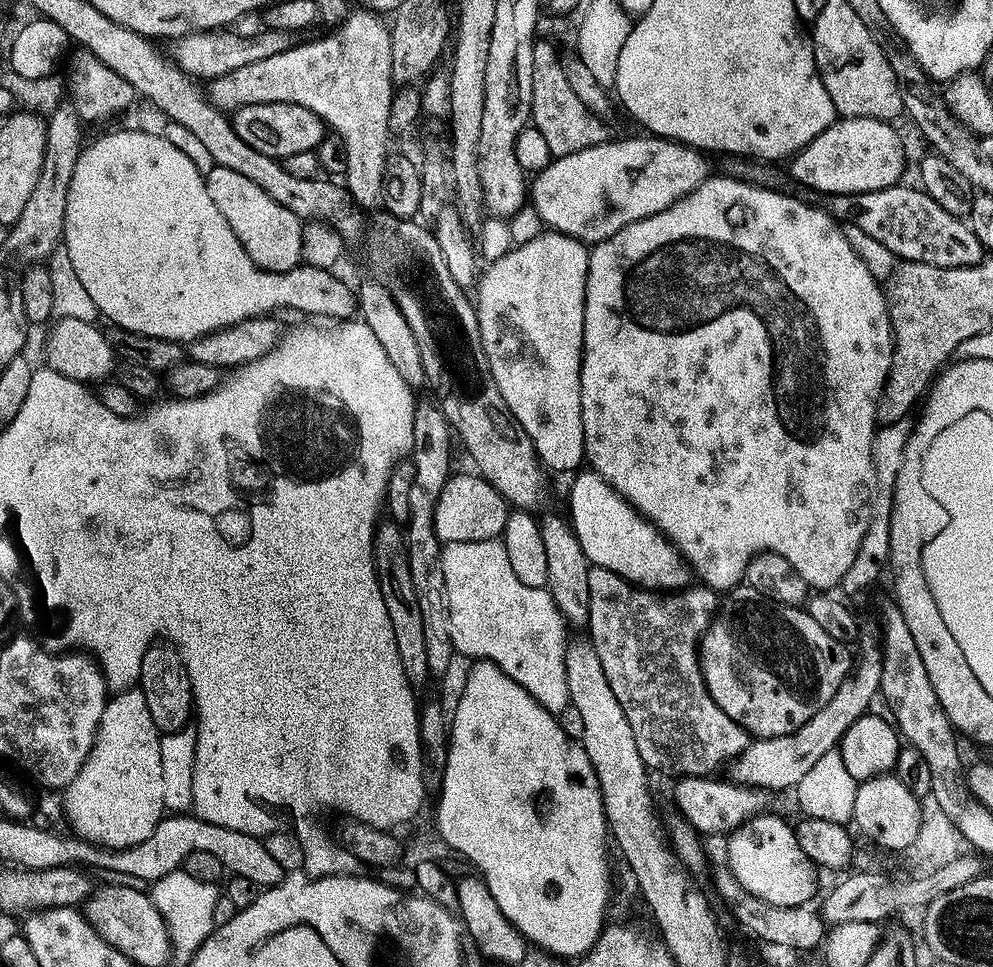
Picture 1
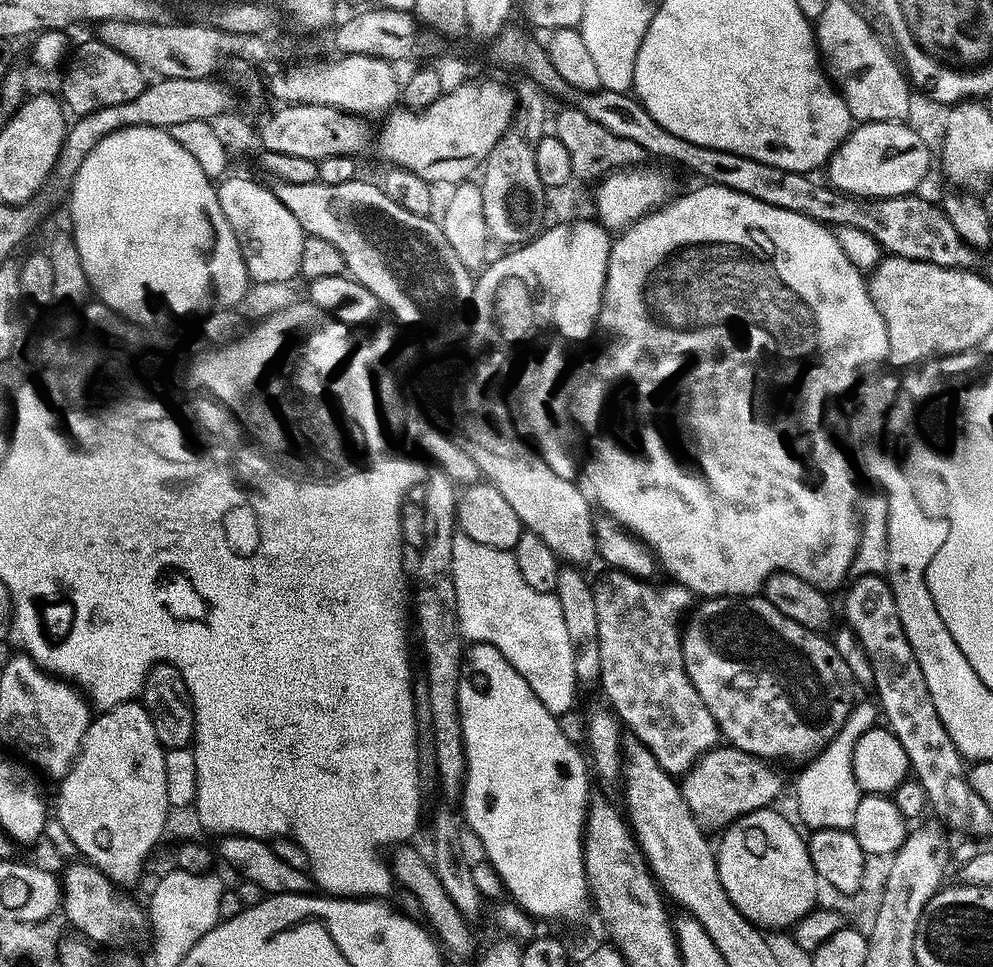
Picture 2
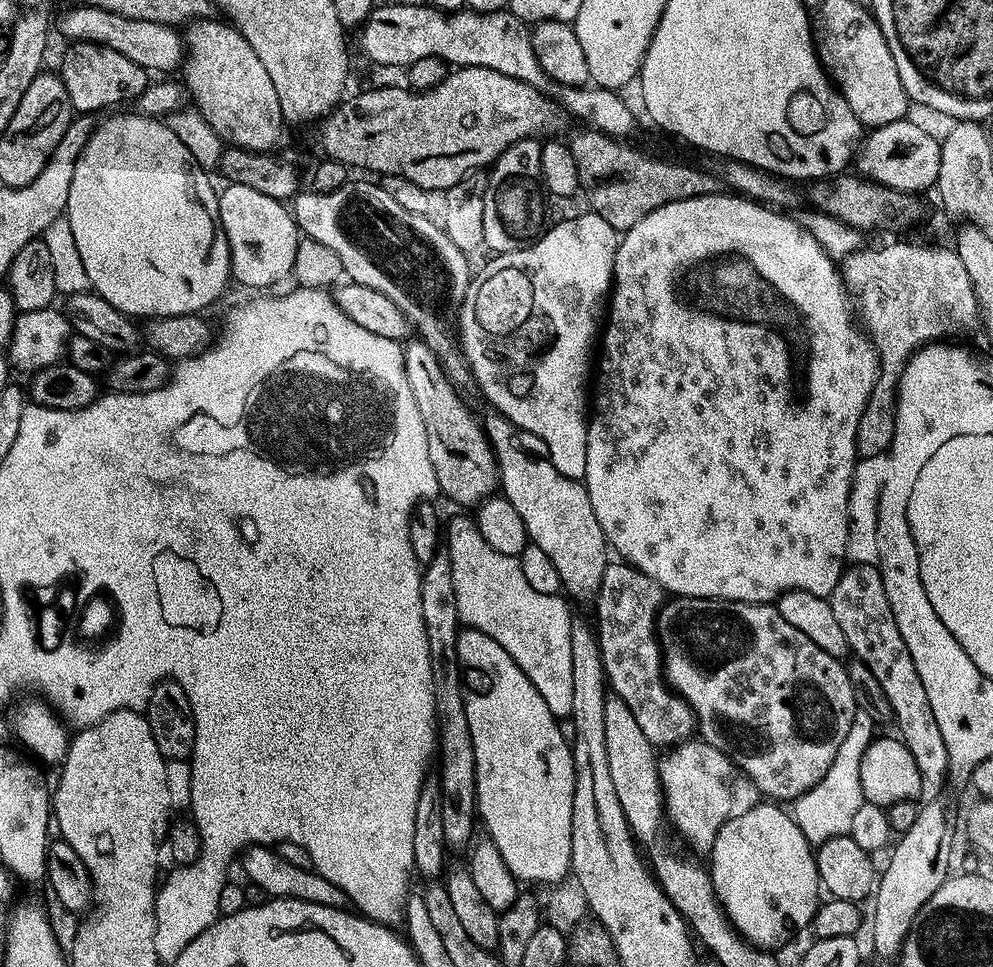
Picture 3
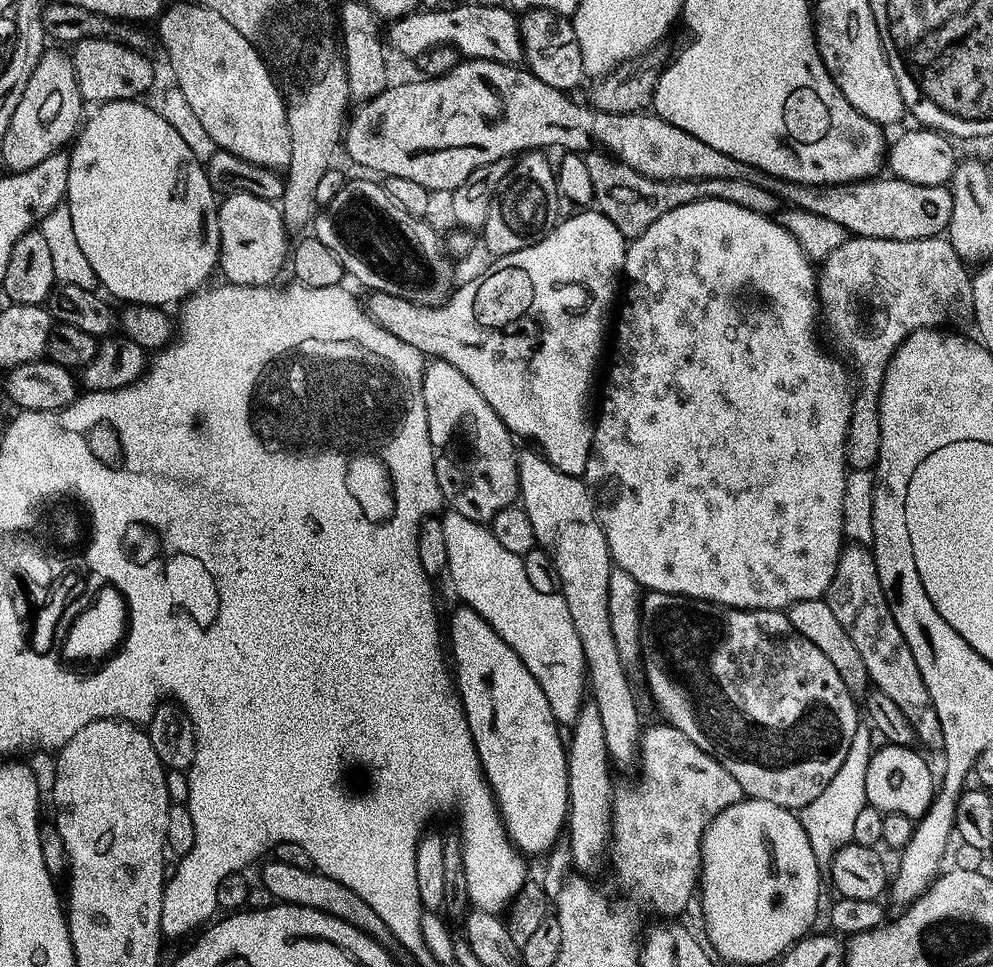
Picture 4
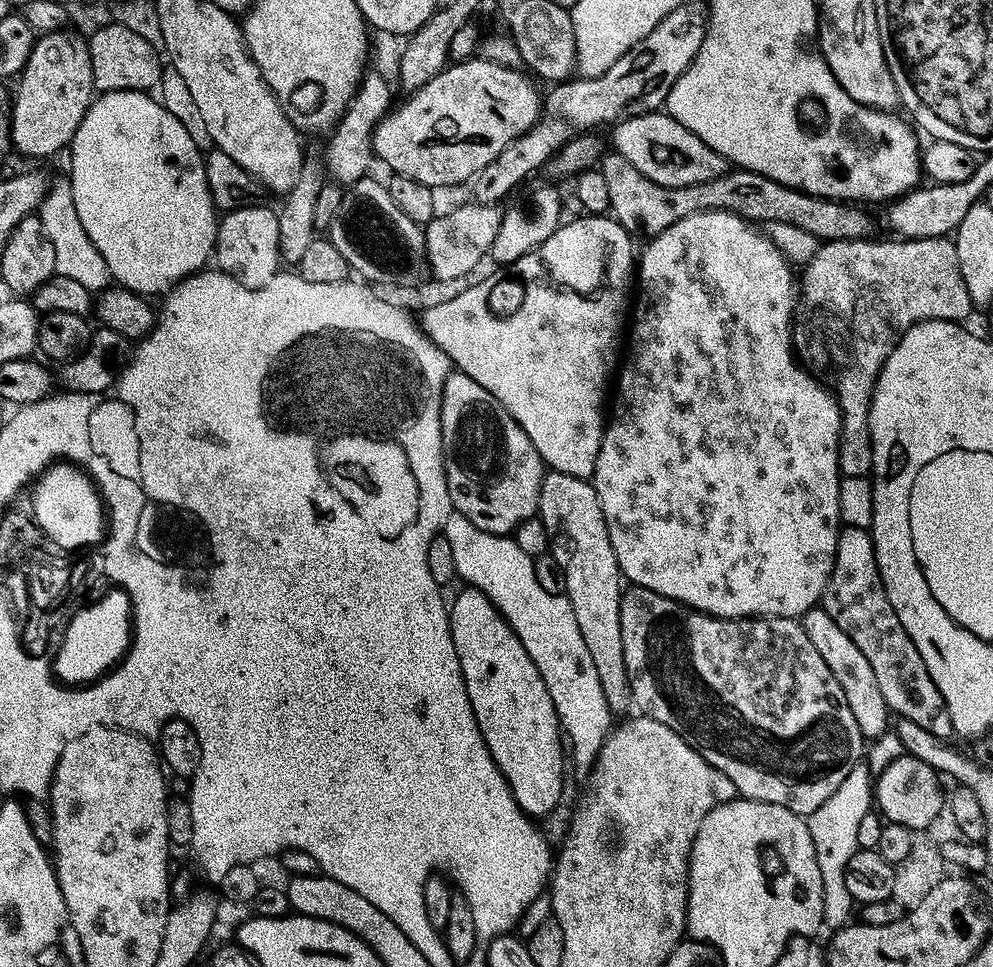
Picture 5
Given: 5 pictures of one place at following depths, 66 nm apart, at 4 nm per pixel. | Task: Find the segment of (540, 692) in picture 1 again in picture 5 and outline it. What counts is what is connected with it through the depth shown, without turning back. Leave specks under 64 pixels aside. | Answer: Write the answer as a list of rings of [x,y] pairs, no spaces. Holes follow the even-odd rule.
[[[452,511],[446,518],[442,535],[450,542],[450,550],[454,550],[454,566],[459,579],[467,587],[477,588],[504,616],[504,621],[514,630],[514,634],[526,646],[526,654],[538,666],[538,674],[542,674],[542,682],[546,682],[546,690],[550,690],[550,698],[556,707],[560,719],[560,727],[567,743],[570,745],[570,760],[578,767],[587,769],[595,764],[596,755],[604,744],[614,724],[614,713],[608,708],[606,694],[602,690],[602,682],[598,682],[598,670],[594,668],[594,658],[590,658],[590,650],[586,650],[586,641],[578,630],[578,622],[574,619],[574,610],[570,607],[567,596],[550,594],[538,583],[534,575],[534,557],[526,554],[522,546],[511,535],[495,536],[486,530],[478,530],[470,518]]]

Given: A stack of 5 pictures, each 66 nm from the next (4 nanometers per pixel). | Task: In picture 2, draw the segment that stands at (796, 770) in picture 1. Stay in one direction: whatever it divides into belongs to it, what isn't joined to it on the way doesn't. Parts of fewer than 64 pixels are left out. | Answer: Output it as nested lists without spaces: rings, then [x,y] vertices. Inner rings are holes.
[[[717,746],[703,753],[689,768],[692,769],[682,779],[680,793],[684,795],[684,802],[696,817],[697,823],[708,830],[727,826],[748,812],[773,805],[782,790],[782,780],[771,763],[731,746]]]

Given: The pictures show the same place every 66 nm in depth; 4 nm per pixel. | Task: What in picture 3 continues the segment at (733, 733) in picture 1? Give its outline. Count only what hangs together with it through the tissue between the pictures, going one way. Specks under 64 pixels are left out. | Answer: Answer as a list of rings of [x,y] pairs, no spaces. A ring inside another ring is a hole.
[[[609,562],[602,574],[600,589],[594,601],[596,607],[596,638],[600,641],[600,653],[604,663],[604,675],[611,695],[620,696],[626,706],[630,706],[630,714],[634,714],[634,722],[642,729],[642,734],[654,746],[675,746],[683,744],[693,735],[697,727],[692,707],[681,696],[677,696],[664,678],[664,658],[660,651],[660,642],[656,634],[656,613],[660,605],[665,603],[666,593],[654,578],[642,574],[632,565],[623,562]]]

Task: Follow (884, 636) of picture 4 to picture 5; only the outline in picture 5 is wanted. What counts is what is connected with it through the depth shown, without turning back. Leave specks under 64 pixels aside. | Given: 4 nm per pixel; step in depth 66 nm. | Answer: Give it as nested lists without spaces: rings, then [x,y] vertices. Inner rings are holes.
[[[841,527],[834,566],[824,587],[822,607],[834,622],[838,622],[838,626],[842,626],[842,630],[846,630],[854,646],[866,654],[874,669],[874,678],[878,678],[878,690],[882,690],[882,698],[886,698],[895,715],[918,722],[922,730],[930,730],[930,734],[935,736],[948,738],[953,735],[942,694],[938,694],[938,686],[934,686],[934,678],[930,678],[926,662],[922,662],[922,654],[918,654],[918,646],[914,646],[898,614],[894,614],[890,598],[886,598],[872,545],[872,533],[868,528]]]

